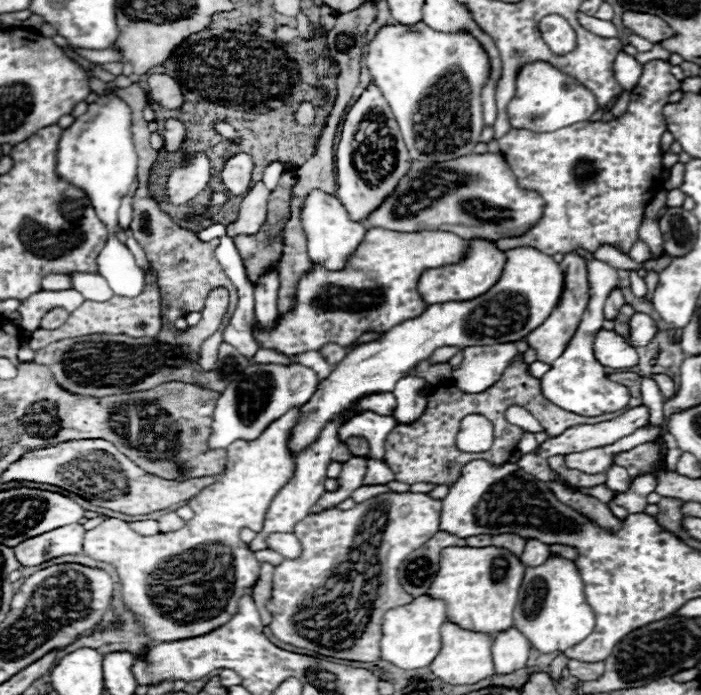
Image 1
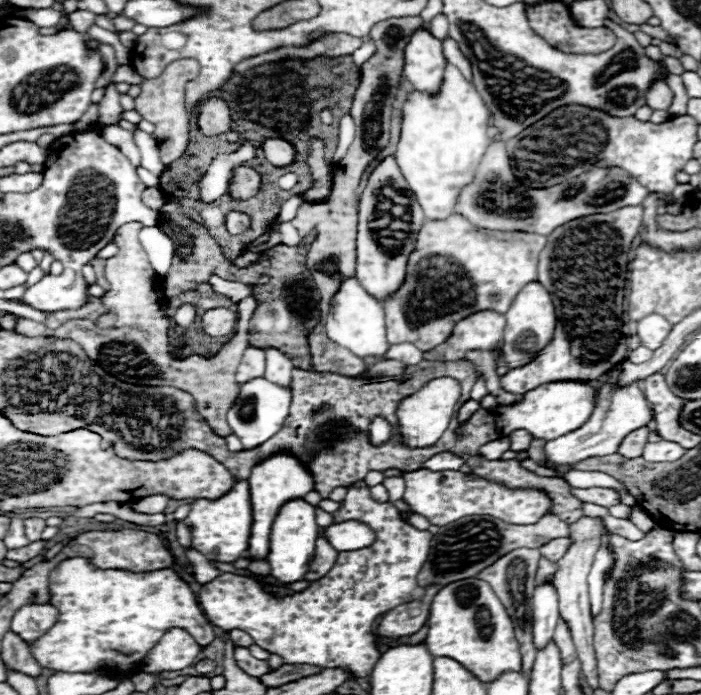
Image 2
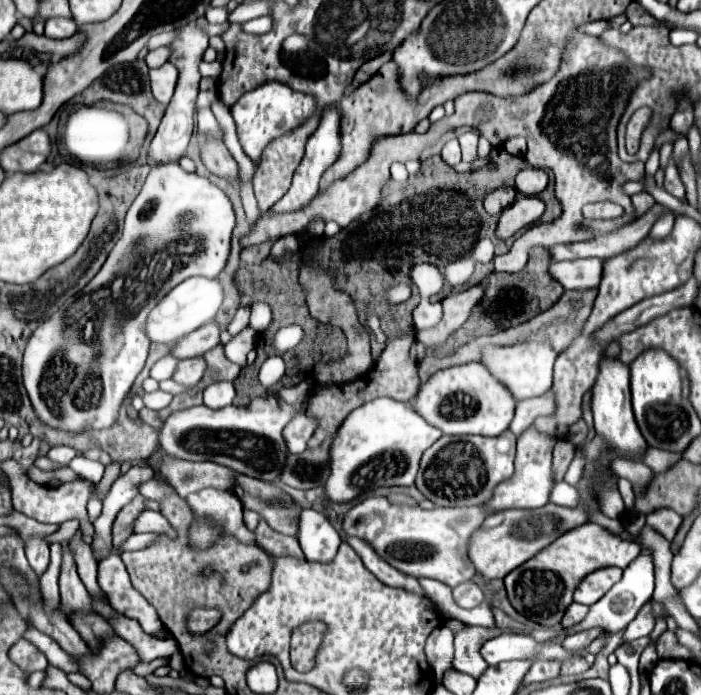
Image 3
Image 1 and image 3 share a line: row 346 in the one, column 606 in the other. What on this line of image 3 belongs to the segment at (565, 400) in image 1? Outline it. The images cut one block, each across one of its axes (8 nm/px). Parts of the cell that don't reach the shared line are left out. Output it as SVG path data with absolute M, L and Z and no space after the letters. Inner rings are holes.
M600 568L594 574L590 572L590 576L586 576L586 580L582 580L582 584L578 584L578 588L574 590L574 600L590 606L596 600L600 600L620 578L620 568Z

